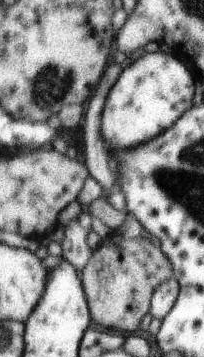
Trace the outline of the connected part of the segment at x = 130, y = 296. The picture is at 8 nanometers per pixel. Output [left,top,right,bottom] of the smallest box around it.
[80,238,173,332]

